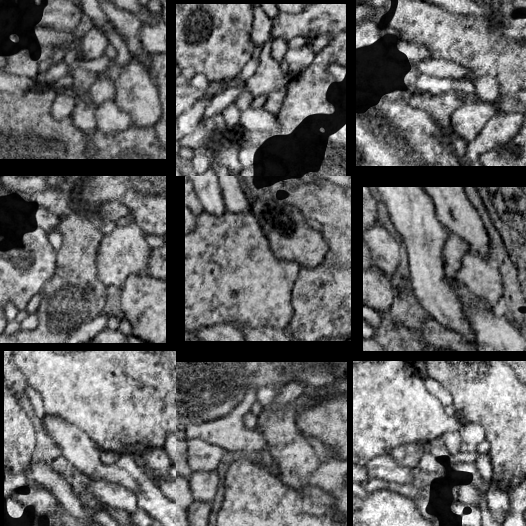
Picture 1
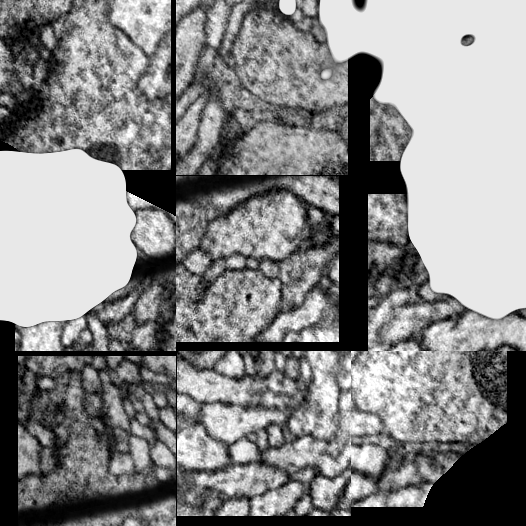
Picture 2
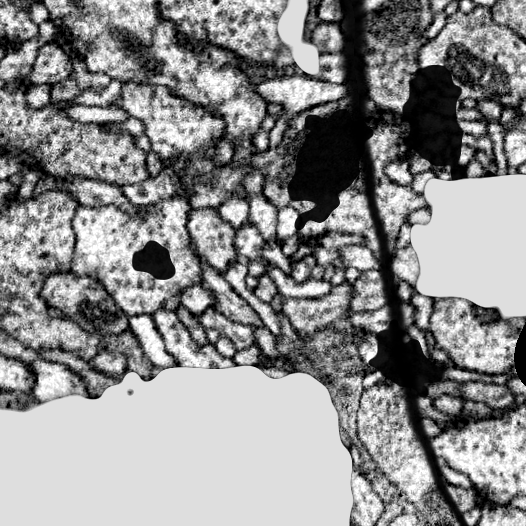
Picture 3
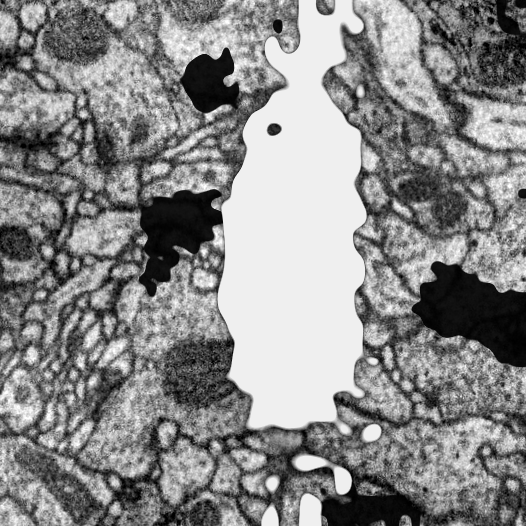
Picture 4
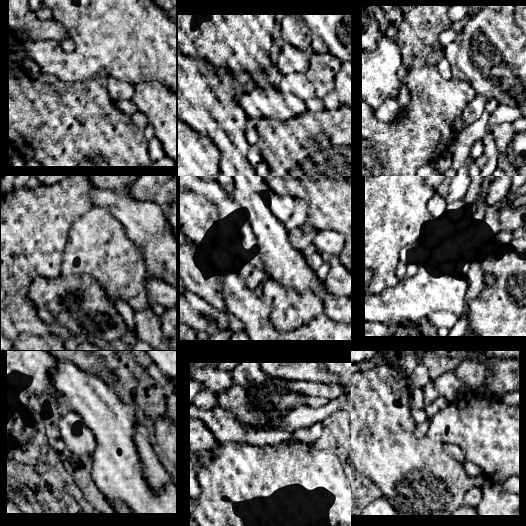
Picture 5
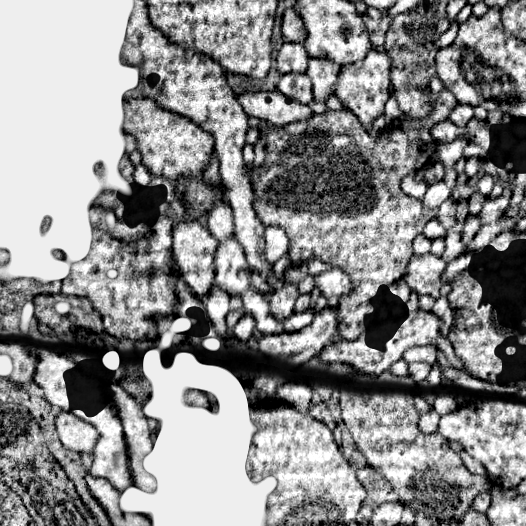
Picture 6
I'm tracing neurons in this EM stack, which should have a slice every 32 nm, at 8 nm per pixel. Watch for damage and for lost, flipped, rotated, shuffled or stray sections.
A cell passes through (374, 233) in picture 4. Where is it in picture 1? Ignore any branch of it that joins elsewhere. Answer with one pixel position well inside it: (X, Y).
(160, 38)

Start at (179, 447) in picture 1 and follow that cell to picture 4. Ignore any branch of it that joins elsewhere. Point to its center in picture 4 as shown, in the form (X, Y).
(226, 479)

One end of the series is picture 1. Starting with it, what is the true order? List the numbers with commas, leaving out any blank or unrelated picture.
1, 3, 6, 2, 5, 4

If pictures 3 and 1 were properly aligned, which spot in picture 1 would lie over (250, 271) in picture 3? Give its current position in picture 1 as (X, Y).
(107, 62)

